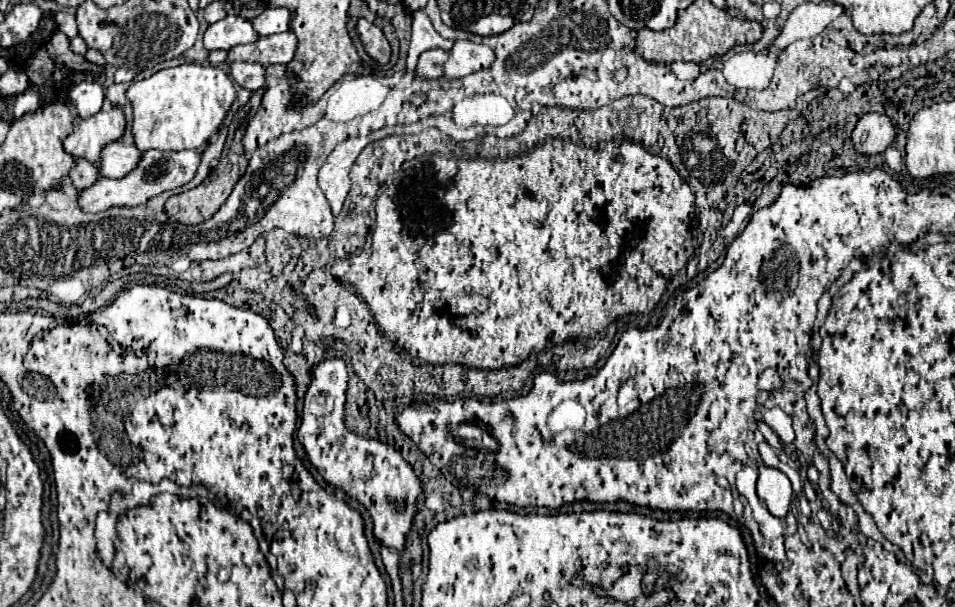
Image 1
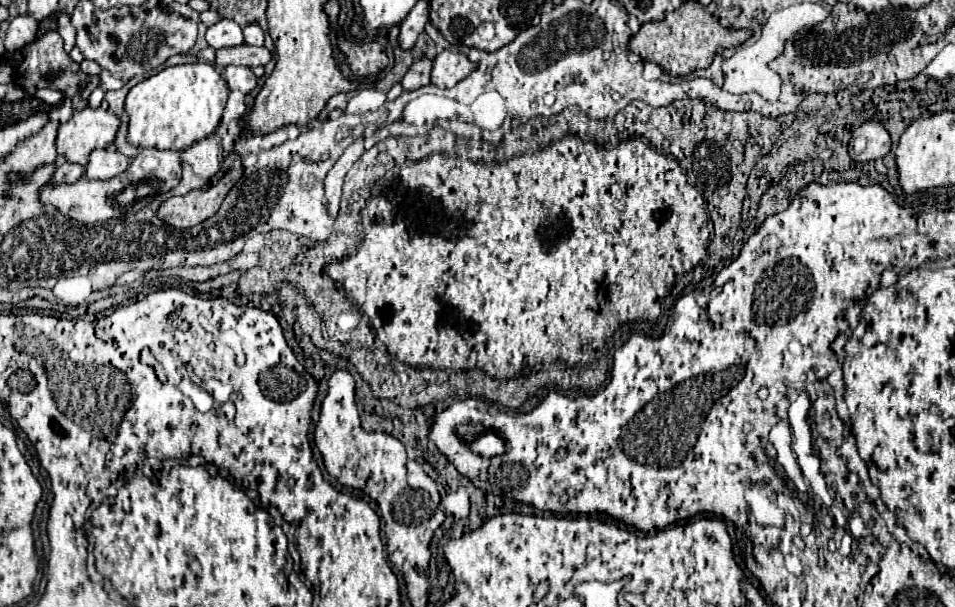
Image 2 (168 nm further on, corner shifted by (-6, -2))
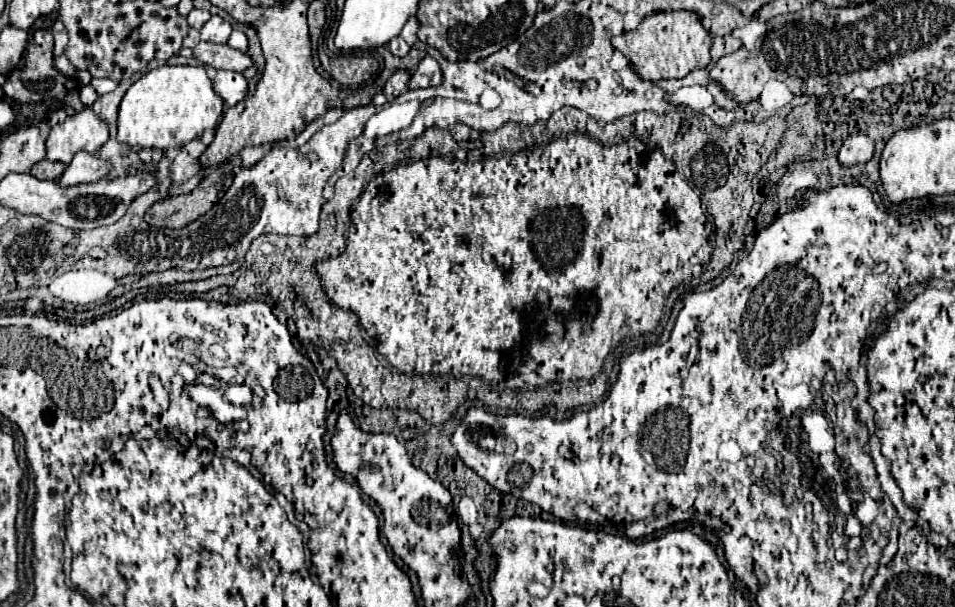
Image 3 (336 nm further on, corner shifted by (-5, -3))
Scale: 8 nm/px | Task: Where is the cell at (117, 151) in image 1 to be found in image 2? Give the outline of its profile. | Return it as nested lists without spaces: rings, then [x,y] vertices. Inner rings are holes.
[[[114,148],[94,150],[90,154],[90,160],[86,164],[86,178],[94,180],[110,180],[118,174],[122,174],[130,166],[130,158],[120,154]]]

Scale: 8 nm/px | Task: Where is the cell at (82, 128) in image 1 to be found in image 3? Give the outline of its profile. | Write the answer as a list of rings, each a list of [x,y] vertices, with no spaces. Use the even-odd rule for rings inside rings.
[[[83,109],[81,113],[75,113],[73,117],[67,117],[63,123],[51,127],[45,143],[47,159],[69,165],[73,153],[97,153],[97,149],[101,149],[107,139],[107,125],[91,109]]]

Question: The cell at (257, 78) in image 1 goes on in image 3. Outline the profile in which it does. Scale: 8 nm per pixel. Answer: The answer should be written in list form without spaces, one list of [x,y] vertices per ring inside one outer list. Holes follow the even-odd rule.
[[[219,69],[213,77],[213,89],[231,107],[247,97],[247,79],[241,73]]]

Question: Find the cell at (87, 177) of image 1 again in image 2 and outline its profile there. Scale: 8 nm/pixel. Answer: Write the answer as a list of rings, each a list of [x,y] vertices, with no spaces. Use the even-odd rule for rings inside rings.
[[[62,162],[54,172],[54,182],[56,184],[74,184],[84,176],[84,172],[86,172],[86,168],[80,164]]]

